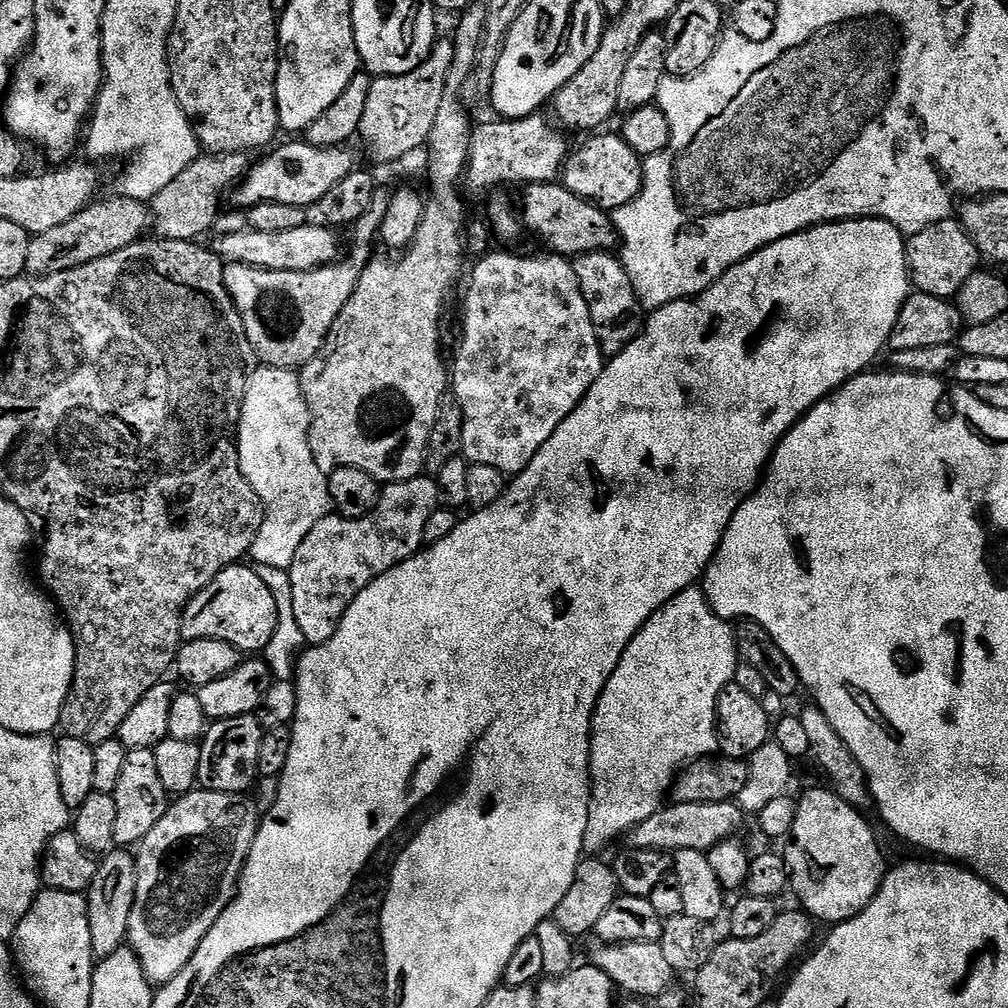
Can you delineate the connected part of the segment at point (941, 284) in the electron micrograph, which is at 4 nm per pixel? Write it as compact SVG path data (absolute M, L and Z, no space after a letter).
M949 218L926 226L920 232L907 237L908 271L915 291L925 292L934 298L948 300L955 297L966 278L970 278L981 267L982 255L971 240L959 219Z

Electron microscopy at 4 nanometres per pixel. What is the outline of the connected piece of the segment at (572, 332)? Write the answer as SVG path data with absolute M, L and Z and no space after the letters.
M489 251L481 255L476 265L471 265L468 280L468 293L464 296L464 333L460 336L460 349L456 352L456 361L450 364L450 392L455 403L460 405L464 415L462 426L462 453L469 464L481 464L482 466L494 466L494 470L505 474L515 474L526 467L542 450L542 446L562 426L562 422L570 413L579 406L582 398L594 386L594 382L600 377L606 363L606 357L600 350L600 343L594 330L594 322L590 318L590 310L586 298L580 289L578 274L574 274L572 260L566 256L547 254L548 256L519 256L516 252Z

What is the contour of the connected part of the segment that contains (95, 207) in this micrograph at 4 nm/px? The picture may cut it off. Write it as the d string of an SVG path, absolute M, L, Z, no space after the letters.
M113 194L109 200L97 199L74 214L70 222L62 222L62 226L54 226L54 230L46 230L32 237L30 254L26 257L28 272L33 276L49 276L55 272L77 268L86 262L94 262L106 254L126 250L126 246L145 239L153 224L154 217L145 201L119 194Z

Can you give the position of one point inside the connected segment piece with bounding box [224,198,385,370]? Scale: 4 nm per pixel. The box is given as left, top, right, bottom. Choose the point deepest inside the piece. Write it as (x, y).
(287, 316)

